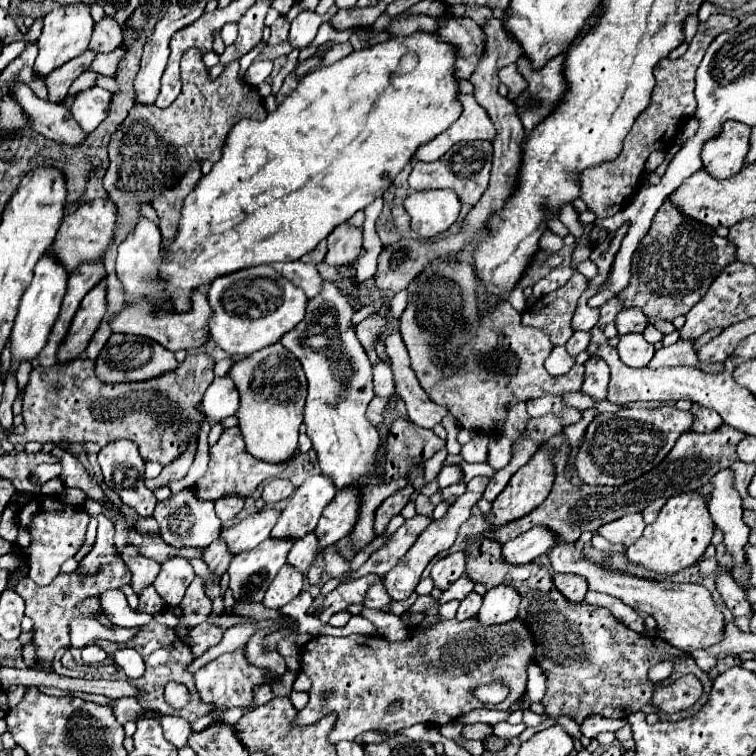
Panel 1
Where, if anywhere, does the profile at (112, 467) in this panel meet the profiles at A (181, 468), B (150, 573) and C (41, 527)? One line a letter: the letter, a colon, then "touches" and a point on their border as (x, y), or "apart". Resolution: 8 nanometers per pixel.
A: touches (147, 487)
B: apart
C: apart

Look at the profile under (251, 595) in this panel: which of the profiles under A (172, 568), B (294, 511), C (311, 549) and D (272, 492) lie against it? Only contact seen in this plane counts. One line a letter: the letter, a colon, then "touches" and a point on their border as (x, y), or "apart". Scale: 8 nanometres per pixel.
A: apart
B: touches (283, 538)
C: touches (289, 552)
D: apart

